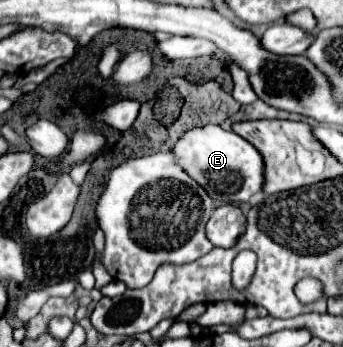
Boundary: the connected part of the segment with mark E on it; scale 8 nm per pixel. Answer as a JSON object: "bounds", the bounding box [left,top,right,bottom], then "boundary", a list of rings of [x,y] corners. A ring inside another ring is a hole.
{"bounds":[174,124,264,202],"boundary":[[[208,124],[186,132],[174,146],[174,154],[182,168],[208,190],[208,194],[220,202],[248,202],[264,188],[264,158],[236,132],[222,126]]]}

